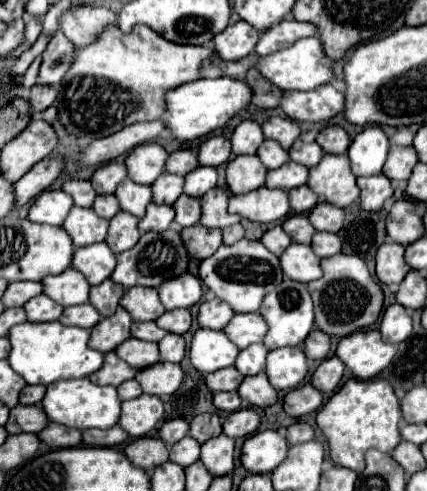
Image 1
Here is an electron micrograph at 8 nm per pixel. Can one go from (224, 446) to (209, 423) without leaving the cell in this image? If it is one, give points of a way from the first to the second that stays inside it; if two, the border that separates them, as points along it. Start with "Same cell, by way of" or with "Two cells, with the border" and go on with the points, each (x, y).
Two cells, with the border (201, 444), (206, 443), (208, 439), (213, 439), (214, 437), (217, 437), (218, 435), (220, 435), (220, 433), (223, 432)

